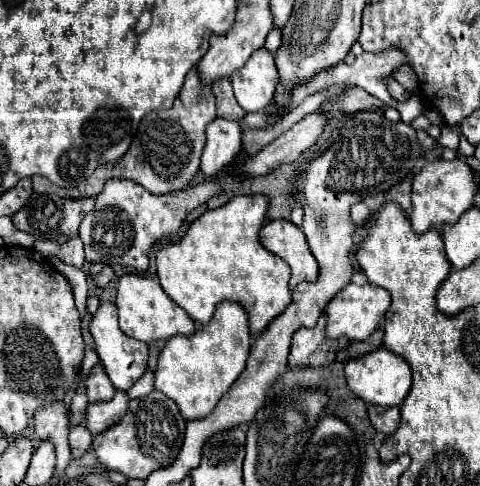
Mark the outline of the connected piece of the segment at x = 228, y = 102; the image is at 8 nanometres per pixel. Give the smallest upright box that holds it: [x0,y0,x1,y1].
[211,78,245,122]

